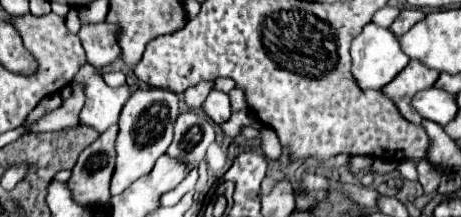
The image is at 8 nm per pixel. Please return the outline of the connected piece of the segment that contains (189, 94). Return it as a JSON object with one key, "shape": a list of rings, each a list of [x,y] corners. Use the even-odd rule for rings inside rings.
{"shape":[[[201,82],[201,84],[193,86],[193,88],[187,88],[187,90],[183,92],[183,100],[185,100],[187,110],[197,110],[197,108],[201,108],[201,104],[203,104],[203,100],[207,98],[211,86],[213,86],[213,82]]]}

